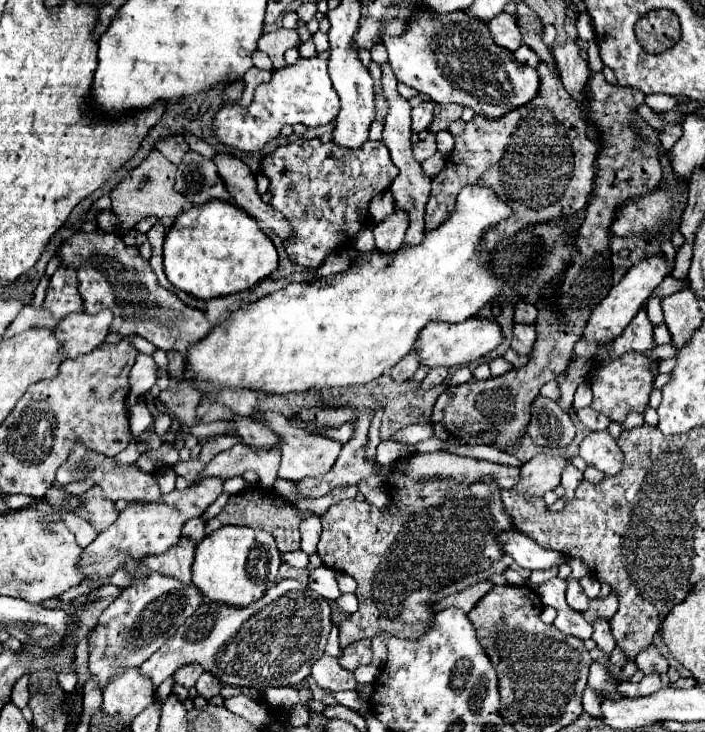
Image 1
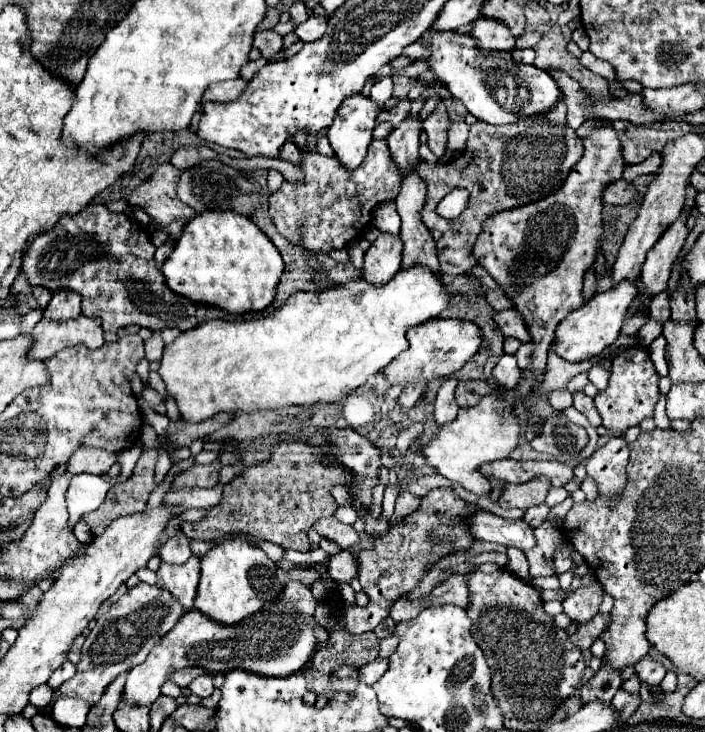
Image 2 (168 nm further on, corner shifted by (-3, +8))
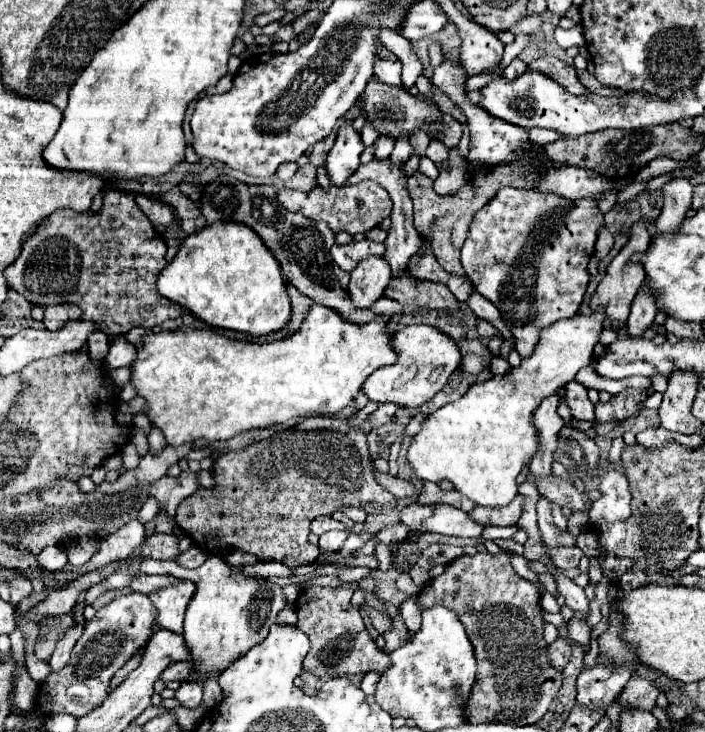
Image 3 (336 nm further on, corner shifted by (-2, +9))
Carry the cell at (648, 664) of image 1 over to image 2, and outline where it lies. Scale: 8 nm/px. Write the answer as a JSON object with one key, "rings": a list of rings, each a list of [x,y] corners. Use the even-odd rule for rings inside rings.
{"rings":[[[647,655],[643,661],[639,661],[635,665],[635,673],[637,673],[637,677],[639,677],[641,683],[645,683],[649,689],[653,689],[653,687],[657,687],[663,681],[663,677],[665,677],[667,671],[665,671],[665,667],[661,663],[653,661]]]}

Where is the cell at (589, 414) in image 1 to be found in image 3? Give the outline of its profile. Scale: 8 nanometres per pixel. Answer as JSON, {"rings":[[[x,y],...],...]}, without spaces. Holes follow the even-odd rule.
{"rings":[[[568,382],[566,384],[566,404],[572,412],[574,418],[578,420],[588,420],[588,422],[596,422],[594,418],[594,404],[590,402],[588,394],[586,394],[586,388],[578,382]]]}

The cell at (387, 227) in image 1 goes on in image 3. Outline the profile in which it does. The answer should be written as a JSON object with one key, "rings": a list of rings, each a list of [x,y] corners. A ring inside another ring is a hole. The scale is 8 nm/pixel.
{"rings":[[[368,256],[354,270],[348,284],[348,292],[356,308],[370,308],[378,300],[392,278],[390,264],[384,256]]]}

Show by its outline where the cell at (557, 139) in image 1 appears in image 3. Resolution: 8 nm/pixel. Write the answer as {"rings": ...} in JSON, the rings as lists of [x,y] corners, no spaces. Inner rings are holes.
{"rings":[[[532,144],[532,148],[526,152],[526,156],[522,156],[522,160],[492,166],[486,174],[470,174],[466,184],[456,194],[448,194],[448,196],[436,194],[434,186],[428,186],[428,178],[420,178],[420,172],[416,172],[410,178],[410,198],[414,202],[414,226],[424,238],[430,240],[436,260],[446,272],[458,274],[458,276],[464,274],[462,264],[460,264],[460,248],[462,248],[462,242],[466,240],[468,226],[470,226],[474,214],[480,208],[484,208],[496,196],[496,192],[500,188],[506,188],[506,186],[534,188],[534,186],[538,186],[542,168],[548,164],[548,160],[550,160],[550,156],[546,154],[544,146]]]}

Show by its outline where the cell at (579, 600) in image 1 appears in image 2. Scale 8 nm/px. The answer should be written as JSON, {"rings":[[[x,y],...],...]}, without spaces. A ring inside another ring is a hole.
{"rings":[[[595,579],[589,587],[579,587],[571,597],[567,597],[563,601],[563,611],[573,619],[573,623],[583,625],[597,615],[603,595],[603,585]]]}

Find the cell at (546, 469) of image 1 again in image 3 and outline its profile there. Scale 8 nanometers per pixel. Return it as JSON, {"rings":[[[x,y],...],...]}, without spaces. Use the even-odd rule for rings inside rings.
{"rings":[[[516,494],[516,498],[508,506],[496,506],[496,508],[476,506],[470,514],[478,524],[484,524],[484,526],[512,526],[518,522],[524,510],[524,504],[526,504],[526,496]]]}

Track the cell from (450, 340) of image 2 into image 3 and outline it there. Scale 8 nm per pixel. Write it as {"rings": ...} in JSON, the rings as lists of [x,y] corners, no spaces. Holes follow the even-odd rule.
{"rings":[[[412,324],[400,328],[392,344],[398,350],[398,362],[392,366],[382,366],[376,372],[372,372],[362,386],[368,398],[380,404],[396,402],[400,406],[422,406],[426,400],[430,400],[436,392],[444,388],[448,376],[462,362],[462,354],[454,338],[428,324]]]}

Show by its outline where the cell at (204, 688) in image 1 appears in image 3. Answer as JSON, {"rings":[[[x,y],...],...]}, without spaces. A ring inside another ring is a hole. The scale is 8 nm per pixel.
{"rings":[[[182,682],[176,690],[176,698],[182,702],[182,706],[196,708],[202,704],[202,686],[198,682]]]}

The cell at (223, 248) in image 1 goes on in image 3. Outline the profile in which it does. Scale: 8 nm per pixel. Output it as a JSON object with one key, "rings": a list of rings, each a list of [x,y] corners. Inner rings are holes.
{"rings":[[[214,222],[182,240],[174,260],[158,276],[158,292],[210,326],[252,336],[276,332],[290,320],[280,264],[246,224]]]}

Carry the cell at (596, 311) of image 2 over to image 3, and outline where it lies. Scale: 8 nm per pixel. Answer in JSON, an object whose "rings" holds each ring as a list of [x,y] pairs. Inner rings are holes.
{"rings":[[[596,308],[592,314],[576,314],[574,318],[564,318],[554,322],[554,326],[548,326],[540,334],[540,342],[534,348],[534,354],[518,368],[512,368],[508,376],[500,378],[494,376],[486,382],[474,384],[466,396],[458,398],[456,402],[450,402],[430,414],[422,426],[422,430],[414,436],[410,448],[408,448],[408,460],[414,468],[416,478],[428,480],[428,482],[440,482],[448,480],[454,484],[458,492],[468,496],[472,502],[480,506],[506,506],[516,494],[516,478],[526,462],[536,452],[536,430],[532,426],[532,412],[538,408],[540,400],[546,396],[552,396],[558,388],[564,388],[570,380],[574,380],[576,372],[584,366],[592,364],[592,350],[600,342],[600,334],[604,330],[606,310]]]}

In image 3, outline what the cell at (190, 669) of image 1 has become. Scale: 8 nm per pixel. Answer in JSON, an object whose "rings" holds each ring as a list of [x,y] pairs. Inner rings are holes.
{"rings":[[[178,662],[174,666],[168,666],[164,672],[162,672],[162,680],[168,682],[168,680],[176,680],[176,682],[184,682],[188,680],[192,674],[192,664],[190,662]]]}

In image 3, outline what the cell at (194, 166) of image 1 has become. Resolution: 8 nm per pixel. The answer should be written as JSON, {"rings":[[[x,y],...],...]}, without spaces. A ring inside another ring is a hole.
{"rings":[[[224,176],[224,178],[216,178],[214,182],[202,188],[200,212],[204,214],[208,224],[224,220],[224,222],[242,222],[250,226],[272,250],[274,258],[282,266],[286,280],[294,284],[302,294],[312,298],[314,302],[340,310],[342,318],[350,322],[370,322],[378,314],[386,314],[386,316],[402,314],[402,306],[396,300],[390,300],[386,296],[378,298],[366,310],[354,308],[350,294],[344,288],[340,288],[340,282],[334,276],[334,260],[330,258],[334,232],[328,230],[326,222],[310,222],[308,218],[302,218],[302,214],[290,214],[284,206],[278,206],[278,200],[274,198],[274,194],[276,194],[276,188],[272,186],[252,186]]]}

